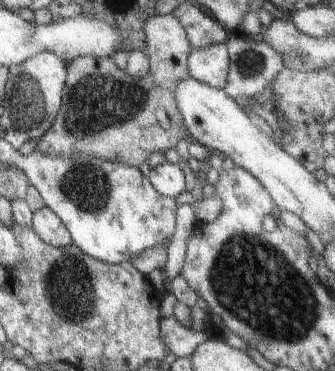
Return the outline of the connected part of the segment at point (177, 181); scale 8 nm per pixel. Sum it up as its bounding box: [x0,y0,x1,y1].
[148,148,186,198]

